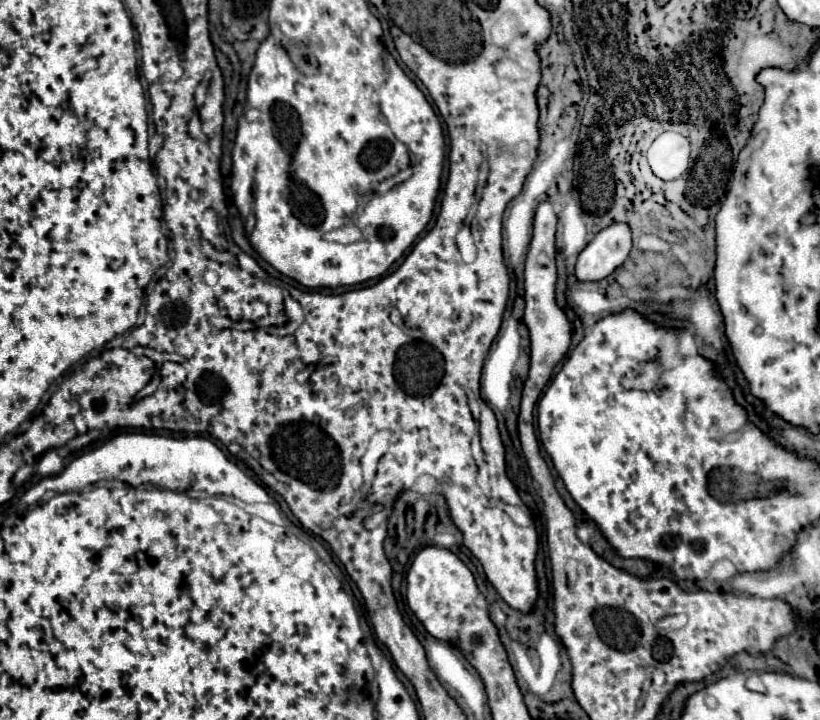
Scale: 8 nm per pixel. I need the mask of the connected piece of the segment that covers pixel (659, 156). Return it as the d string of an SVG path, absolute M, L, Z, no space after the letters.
M665 132L651 144L647 160L657 178L675 180L689 168L689 140L677 132Z

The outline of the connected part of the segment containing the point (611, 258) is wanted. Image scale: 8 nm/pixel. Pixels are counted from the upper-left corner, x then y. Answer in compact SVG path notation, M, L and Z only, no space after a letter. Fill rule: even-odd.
M611 224L603 228L579 254L575 276L581 282L597 282L613 274L629 256L631 230L627 224Z

